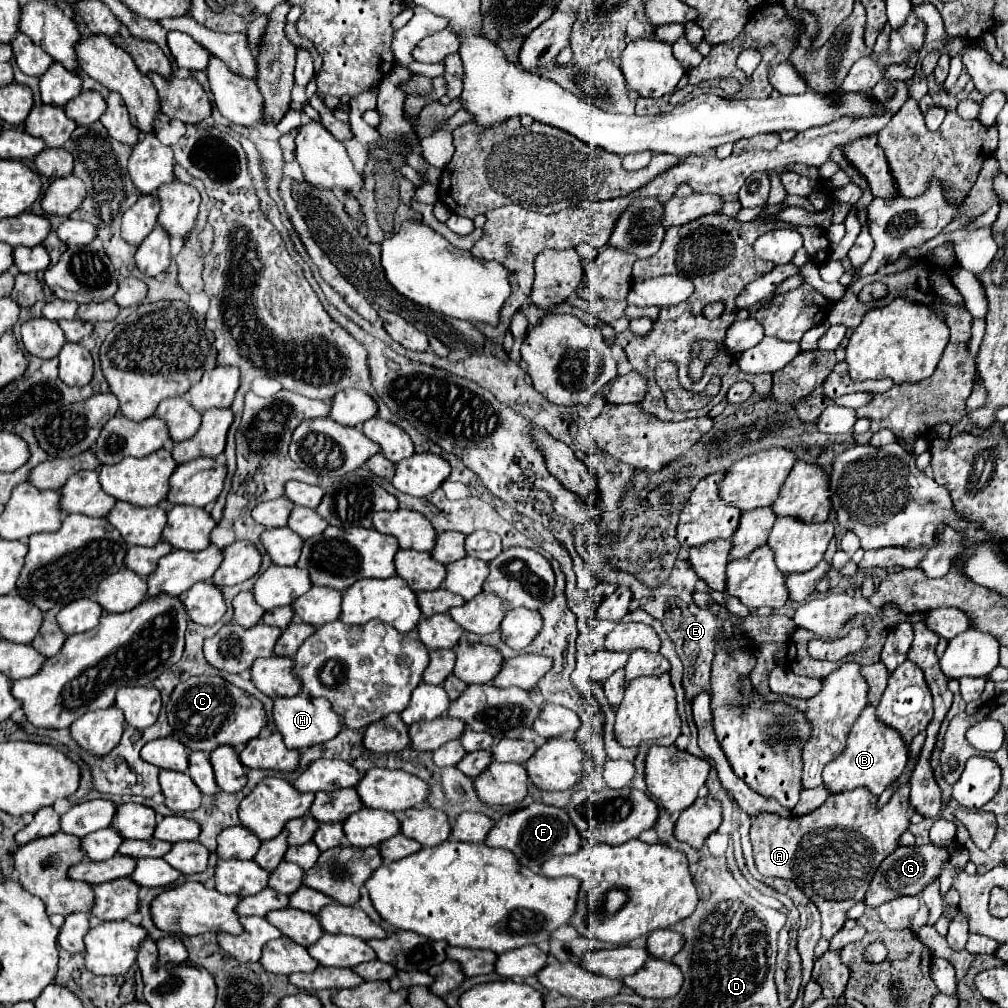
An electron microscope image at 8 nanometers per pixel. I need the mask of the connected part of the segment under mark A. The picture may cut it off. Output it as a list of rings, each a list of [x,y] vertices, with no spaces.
[[[910,785],[898,787],[898,791],[890,797],[890,801],[878,811],[876,809],[876,797],[864,789],[858,787],[854,791],[844,791],[838,795],[830,795],[818,809],[812,813],[798,817],[780,817],[780,815],[760,815],[752,821],[750,839],[754,845],[754,859],[758,863],[758,871],[766,877],[782,877],[792,879],[808,899],[816,903],[822,915],[822,937],[832,939],[846,921],[846,911],[864,899],[864,893],[868,891],[868,885],[872,881],[872,875],[876,873],[878,865],[884,857],[888,857],[898,847],[898,837],[908,829],[910,817],[914,815],[914,809],[908,803]]]

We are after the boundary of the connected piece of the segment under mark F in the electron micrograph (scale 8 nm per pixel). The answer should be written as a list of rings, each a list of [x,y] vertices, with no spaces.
[[[532,803],[524,809],[510,813],[510,815],[504,815],[500,821],[496,821],[494,827],[490,829],[490,833],[486,835],[484,843],[488,847],[504,847],[504,849],[512,851],[520,865],[530,867],[532,871],[538,871],[540,865],[548,857],[570,855],[570,853],[578,851],[580,849],[580,835],[564,809],[544,805],[544,803]]]

